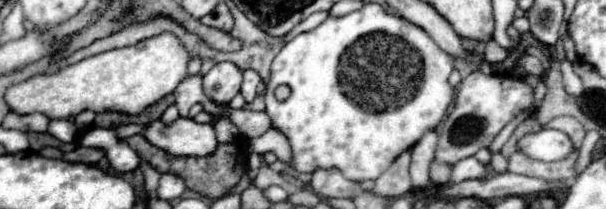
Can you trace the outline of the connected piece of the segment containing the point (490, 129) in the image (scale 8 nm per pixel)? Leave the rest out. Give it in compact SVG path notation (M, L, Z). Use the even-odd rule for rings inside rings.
M481 70L471 72L459 84L455 106L453 106L453 112L449 114L449 118L445 120L443 128L441 128L439 144L437 144L433 162L453 166L455 162L459 162L463 158L473 156L479 148L489 146L493 142L493 138L497 136L497 132L525 108L535 112L533 90L527 84L523 84L521 78L485 76Z

